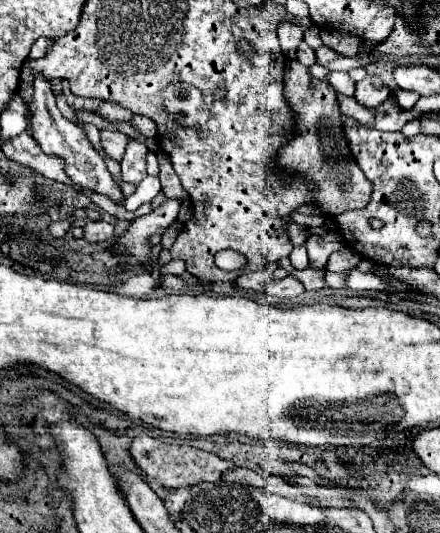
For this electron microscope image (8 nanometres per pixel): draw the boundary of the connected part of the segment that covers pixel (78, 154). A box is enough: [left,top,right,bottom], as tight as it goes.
[29,76,123,202]

